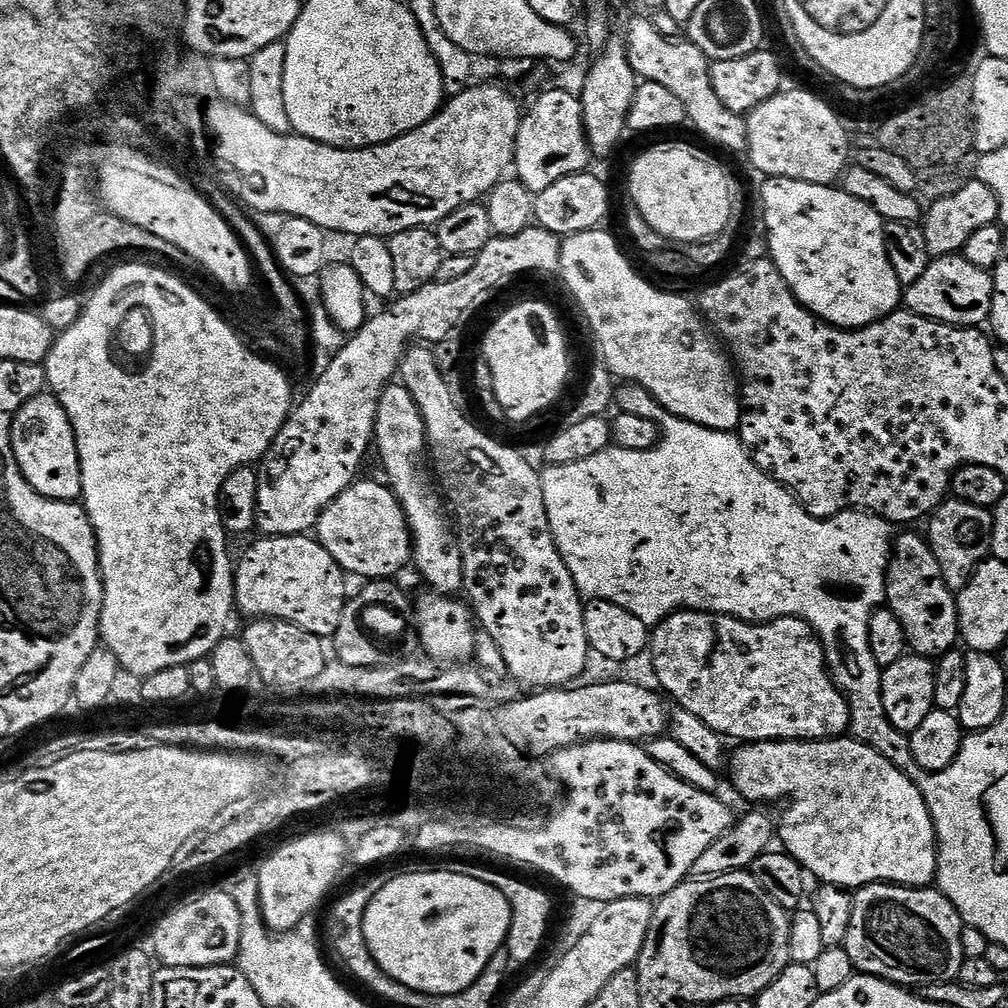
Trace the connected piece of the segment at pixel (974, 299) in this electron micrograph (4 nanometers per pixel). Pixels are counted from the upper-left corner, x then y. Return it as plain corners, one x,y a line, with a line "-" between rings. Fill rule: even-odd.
962,254
937,256
918,282
907,285
902,292
905,309
939,324
955,324
958,328
975,328
991,317
994,298
994,276
989,269
966,262

